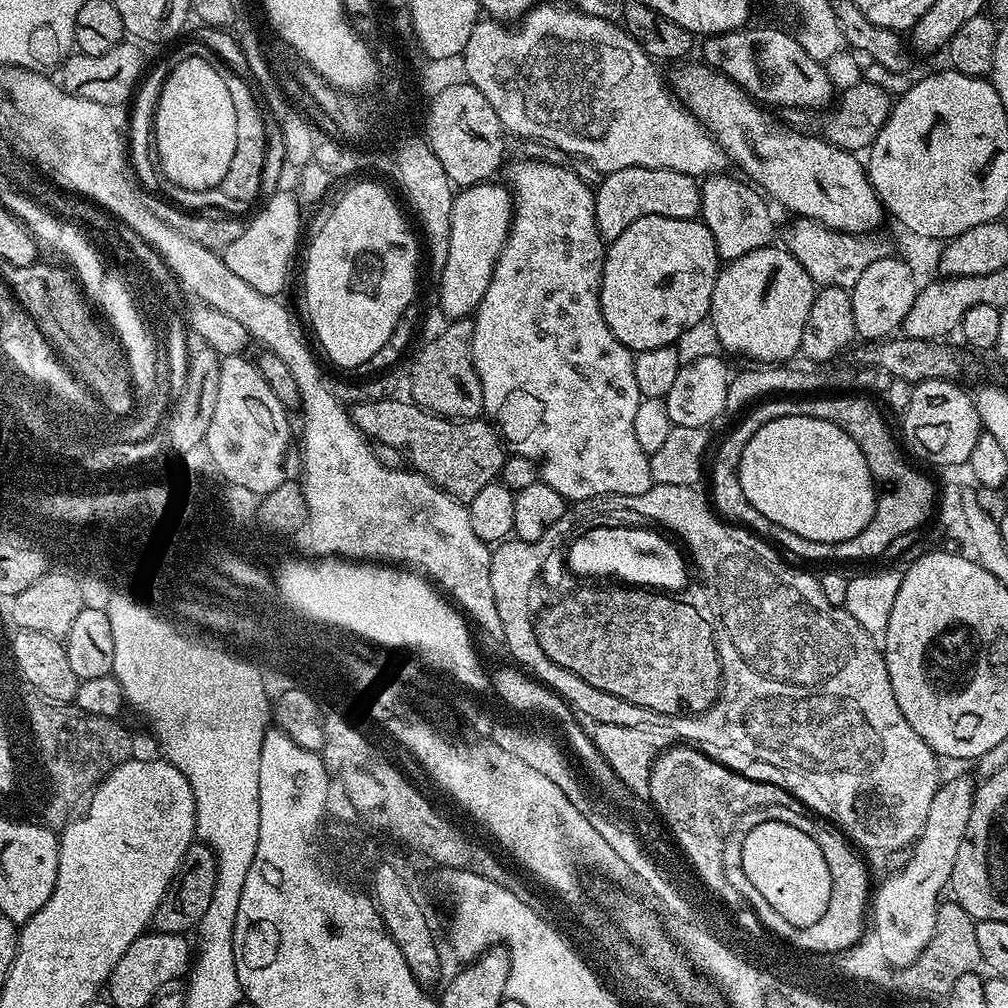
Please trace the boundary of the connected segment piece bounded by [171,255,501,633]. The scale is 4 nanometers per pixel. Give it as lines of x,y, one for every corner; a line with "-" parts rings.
223,255
219,256
218,264
178,264
178,266
172,267
171,271
174,273
180,288
183,289
185,293
193,292
193,294
197,296
195,299
199,301
199,303
206,304
208,307
218,310
230,318
235,318
237,322
242,322
242,326
246,326
248,335
253,341
261,340
261,342
264,343
263,347
267,349
267,351
278,354
278,358
282,358
282,362
286,362
286,366
290,366
290,374
294,374
296,394
302,408
304,404
304,437
302,437
301,440
299,437
298,448
300,444
300,452
304,455
304,478
302,477
302,487
305,504
308,507
306,531
308,530
308,536
312,539
313,550
318,552
316,554
319,554
321,557
355,557
357,555
355,554
356,536
364,536
364,554
362,554
362,556
365,561
387,562
393,566
407,566
409,569
423,574
441,593
447,594
450,597
452,604
454,604
476,628
478,626
484,632
499,633
501,631
500,615
498,614
498,606
494,598
494,586
490,586
490,566
492,565
493,549
489,547
489,545
484,544
482,538
478,538
478,534
474,534
474,529
470,526
470,514
468,513
467,507
465,507
461,501
455,500
450,494
443,492
436,484
431,484
429,480
427,480
425,476
421,476
419,472
415,470
405,470
404,468
387,468
386,466
382,466
382,462
378,462
373,445
358,431
356,424
352,421
349,409
334,398
329,383
326,380
324,382
324,376
320,373
320,364
316,361
315,354
312,353
313,345
306,335
305,325
302,323
302,320
302,325
300,325
299,318
283,304
283,299
275,296
264,296
258,290
254,290
254,286
246,286
246,282
242,282
242,278
238,278
238,274
234,274
234,270
230,270
230,266
224,264

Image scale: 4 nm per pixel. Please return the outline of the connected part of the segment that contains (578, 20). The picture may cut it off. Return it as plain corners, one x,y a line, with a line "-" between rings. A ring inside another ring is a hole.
540,2
537,3
535,8
531,8
529,12
525,12
515,27
505,26
503,23
491,18
481,19
474,26
474,30
470,34
470,42
466,42
462,55
466,64
468,83
473,84
474,87
477,87
482,92
483,97
490,102
504,128
511,135
513,132
516,136
529,136
532,140
541,140
541,145
562,150
576,160
584,160
595,171
597,168
600,174
607,174
614,170
626,170
626,166
646,166
647,168
678,170
687,176
703,178
723,173
727,169
724,167
729,167
729,158
718,146
718,142
687,112
684,105
673,97
665,77
663,80
660,77
659,70
656,69
659,68
657,61
647,56
642,50
642,46
638,46
638,42
634,42
634,38
630,38
628,33
622,30
619,23
590,17
586,13
577,11
572,6
570,8
563,8
560,4
544,4
544,2

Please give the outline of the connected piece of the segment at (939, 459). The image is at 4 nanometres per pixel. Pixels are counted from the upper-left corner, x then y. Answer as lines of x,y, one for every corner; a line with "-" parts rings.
927,380
915,385
912,390
912,397
902,414
904,420
904,436
912,443
916,452
921,452
928,460
936,464
960,464
967,465
970,458
970,450
974,450
974,442
978,442
982,431
980,415
976,409
975,399
968,396
960,389
959,383
951,380

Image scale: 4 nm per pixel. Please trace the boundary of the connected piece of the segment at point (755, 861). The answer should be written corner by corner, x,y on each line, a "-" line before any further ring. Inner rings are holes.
762,822
742,842
742,876
762,894
765,905
793,929
812,926
829,905
830,871
809,835
784,822

